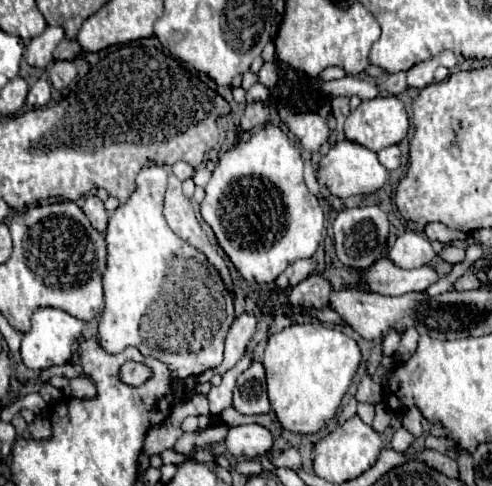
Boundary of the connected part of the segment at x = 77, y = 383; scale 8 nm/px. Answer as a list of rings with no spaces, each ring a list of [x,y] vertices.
[[[74,377],[70,379],[70,383],[62,389],[64,395],[68,397],[80,397],[80,399],[88,399],[96,395],[96,387],[86,379],[86,377]]]

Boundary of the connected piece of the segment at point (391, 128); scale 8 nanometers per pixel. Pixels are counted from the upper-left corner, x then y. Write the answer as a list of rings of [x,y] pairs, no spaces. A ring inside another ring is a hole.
[[[376,97],[376,99],[370,99],[370,101],[362,101],[358,109],[354,109],[346,123],[344,123],[344,135],[348,141],[352,143],[358,143],[374,153],[382,151],[384,147],[390,147],[398,141],[402,141],[408,133],[408,117],[406,117],[406,111],[404,111],[404,105],[398,97]]]

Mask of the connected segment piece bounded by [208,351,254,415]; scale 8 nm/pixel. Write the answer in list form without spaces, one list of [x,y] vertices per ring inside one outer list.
[[[246,351],[242,355],[242,359],[232,367],[228,369],[224,375],[222,375],[222,383],[218,387],[212,387],[210,393],[208,393],[208,401],[210,401],[210,413],[212,415],[218,415],[220,411],[224,411],[226,407],[232,405],[232,389],[236,385],[236,377],[246,371],[250,365],[254,363],[254,355],[250,351]]]

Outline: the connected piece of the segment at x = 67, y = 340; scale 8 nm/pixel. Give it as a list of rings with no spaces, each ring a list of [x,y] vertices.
[[[38,307],[32,315],[30,331],[24,333],[24,337],[22,337],[22,345],[20,345],[22,363],[34,371],[42,371],[52,365],[70,363],[72,361],[72,341],[82,335],[82,327],[84,327],[84,323],[80,319],[68,315],[66,311],[60,311],[54,307]]]

